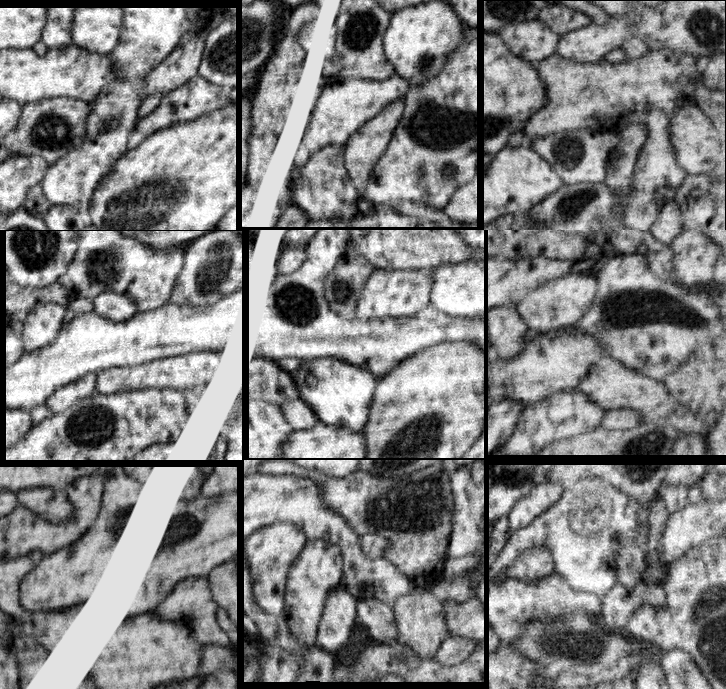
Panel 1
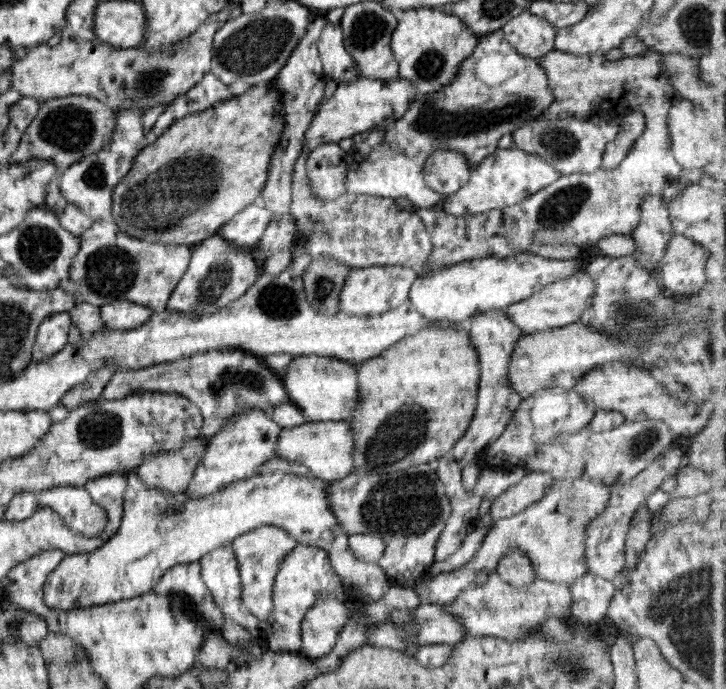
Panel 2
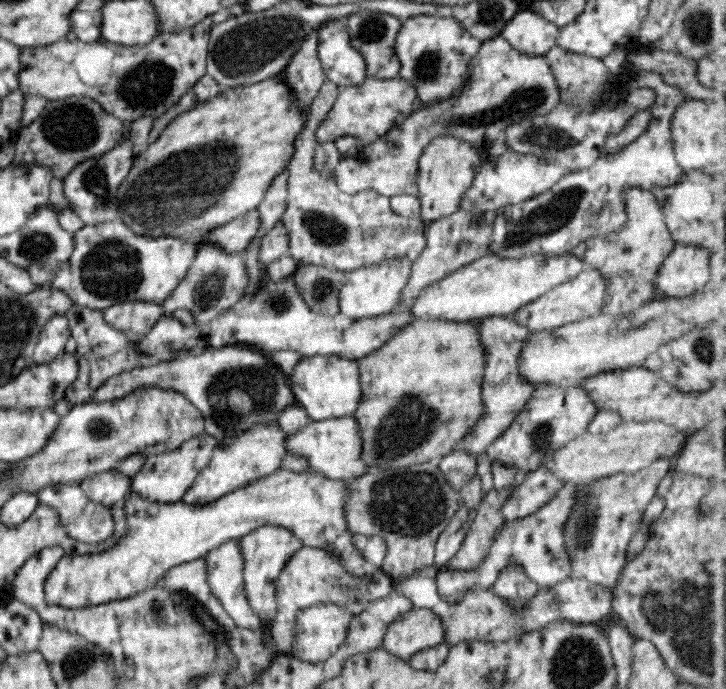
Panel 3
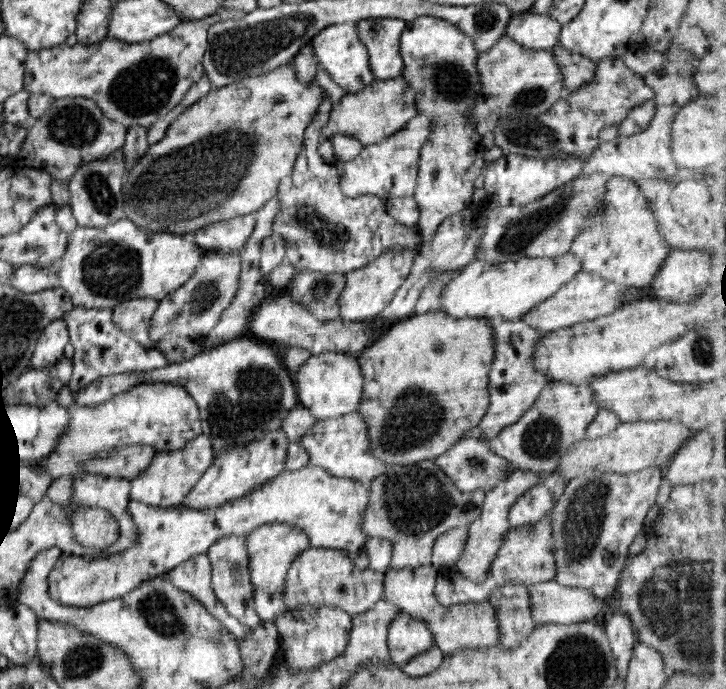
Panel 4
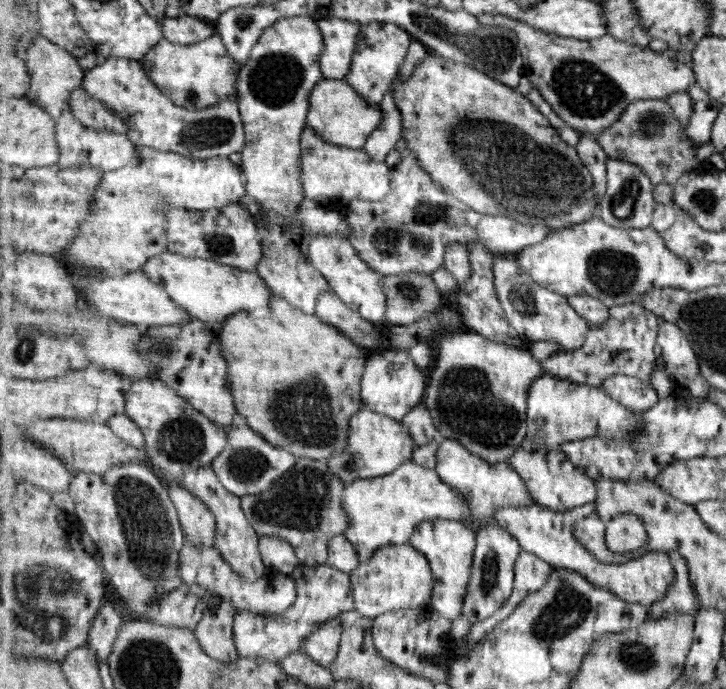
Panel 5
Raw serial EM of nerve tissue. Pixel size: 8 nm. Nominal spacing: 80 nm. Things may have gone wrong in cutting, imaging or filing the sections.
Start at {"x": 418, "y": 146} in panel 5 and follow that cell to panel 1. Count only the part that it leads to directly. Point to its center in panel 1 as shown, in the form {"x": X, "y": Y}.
{"x": 173, "y": 188}

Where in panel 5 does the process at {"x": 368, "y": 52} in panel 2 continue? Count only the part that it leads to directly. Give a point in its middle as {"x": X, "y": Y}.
{"x": 340, "y": 36}

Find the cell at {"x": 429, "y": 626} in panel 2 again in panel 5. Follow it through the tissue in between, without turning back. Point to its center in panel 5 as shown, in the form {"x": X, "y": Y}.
{"x": 323, "y": 645}

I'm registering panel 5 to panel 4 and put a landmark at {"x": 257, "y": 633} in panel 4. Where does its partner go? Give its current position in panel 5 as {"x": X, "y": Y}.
{"x": 468, "y": 633}

